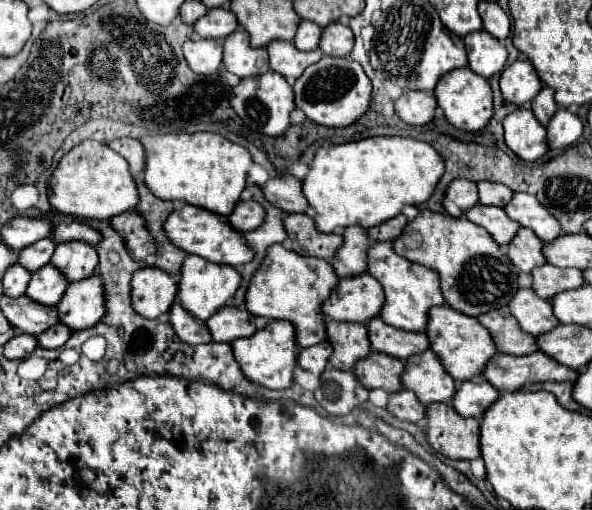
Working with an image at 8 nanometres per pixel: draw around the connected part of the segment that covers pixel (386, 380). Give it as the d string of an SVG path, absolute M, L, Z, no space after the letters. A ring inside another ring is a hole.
M372 351L364 361L356 363L354 375L366 389L384 389L388 393L400 391L400 375L402 375L404 363L392 355L376 353Z

